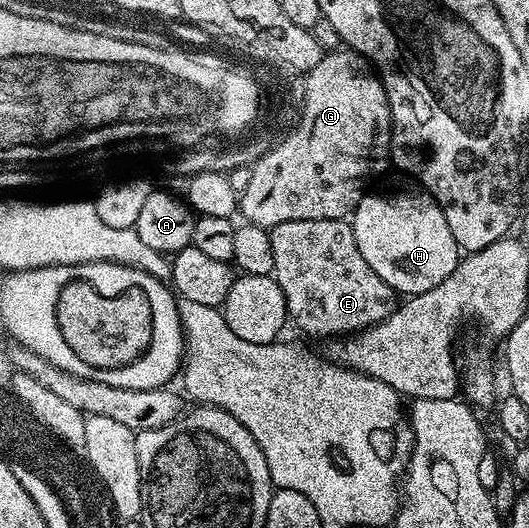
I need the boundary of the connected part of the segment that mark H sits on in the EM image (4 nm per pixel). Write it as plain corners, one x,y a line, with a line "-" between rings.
419,192
364,195
349,220
361,258
369,262
371,269
390,288
407,298
425,294
425,290
433,290
433,286
441,286
461,259
460,246
453,238
453,230
449,230
449,222
445,222
439,203
430,195

